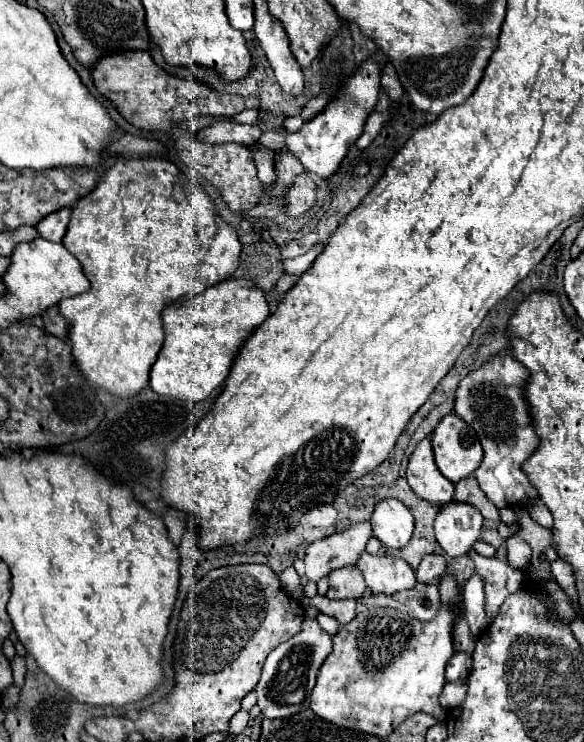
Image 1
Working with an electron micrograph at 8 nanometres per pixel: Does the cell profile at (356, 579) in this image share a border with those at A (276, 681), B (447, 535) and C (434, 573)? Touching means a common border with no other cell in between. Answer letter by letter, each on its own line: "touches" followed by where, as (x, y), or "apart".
A: apart
B: apart
C: apart

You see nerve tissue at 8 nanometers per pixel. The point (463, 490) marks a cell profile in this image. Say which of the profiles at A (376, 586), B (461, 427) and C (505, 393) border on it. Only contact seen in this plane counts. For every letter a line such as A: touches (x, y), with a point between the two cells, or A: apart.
A: apart
B: touches (463, 478)
C: touches (484, 492)

